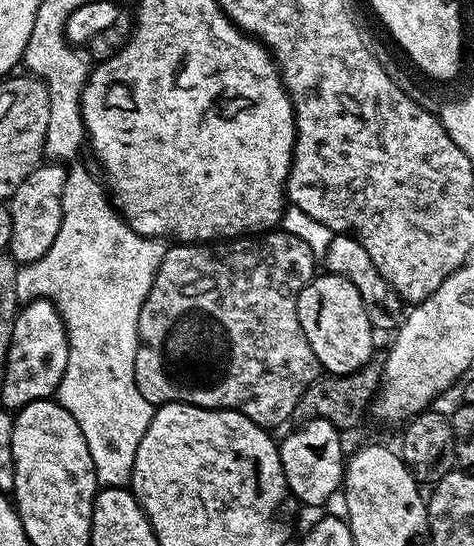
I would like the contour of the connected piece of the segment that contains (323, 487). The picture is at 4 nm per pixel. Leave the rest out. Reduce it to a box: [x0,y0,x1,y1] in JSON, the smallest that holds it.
[278,419,345,505]

